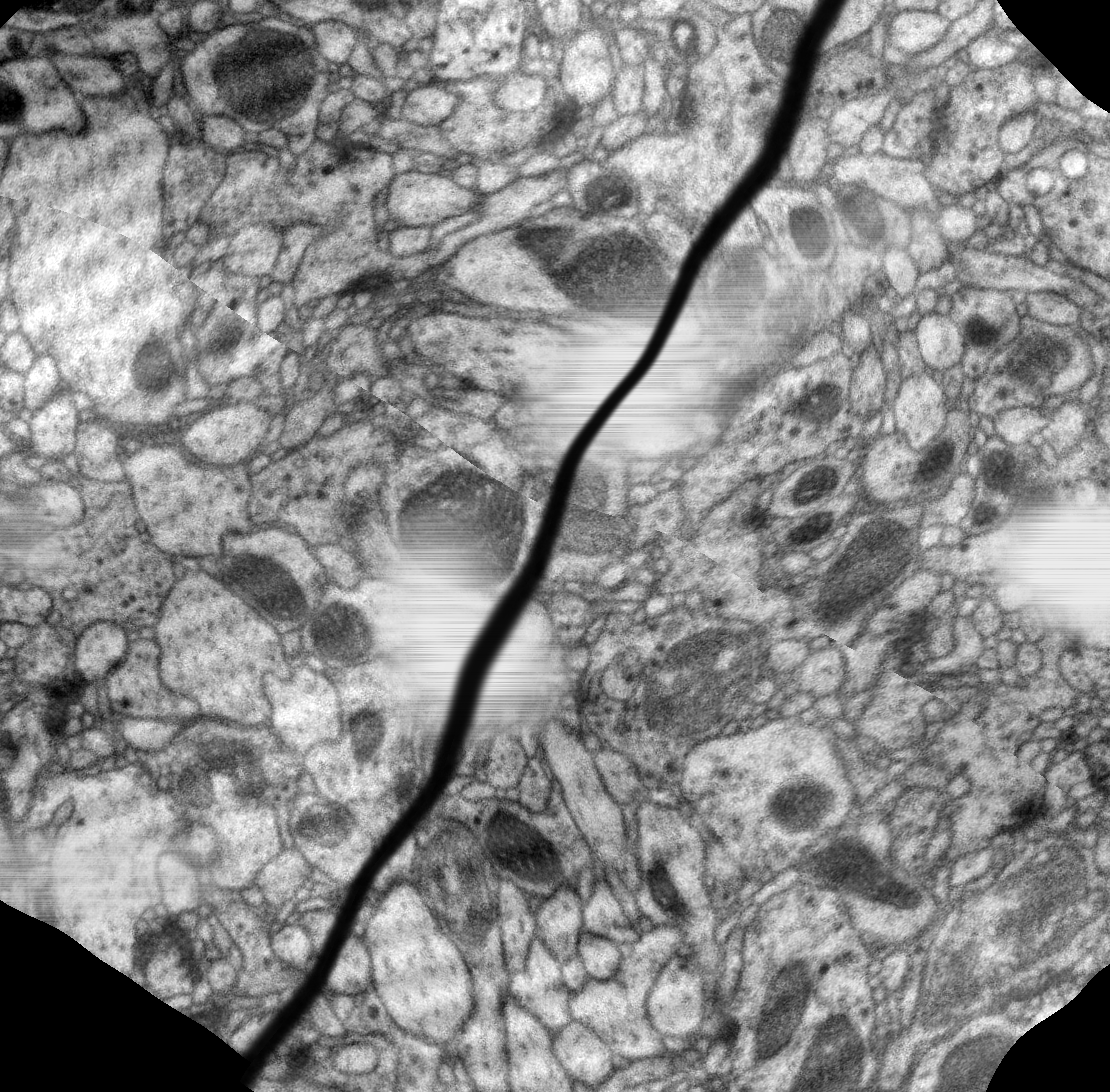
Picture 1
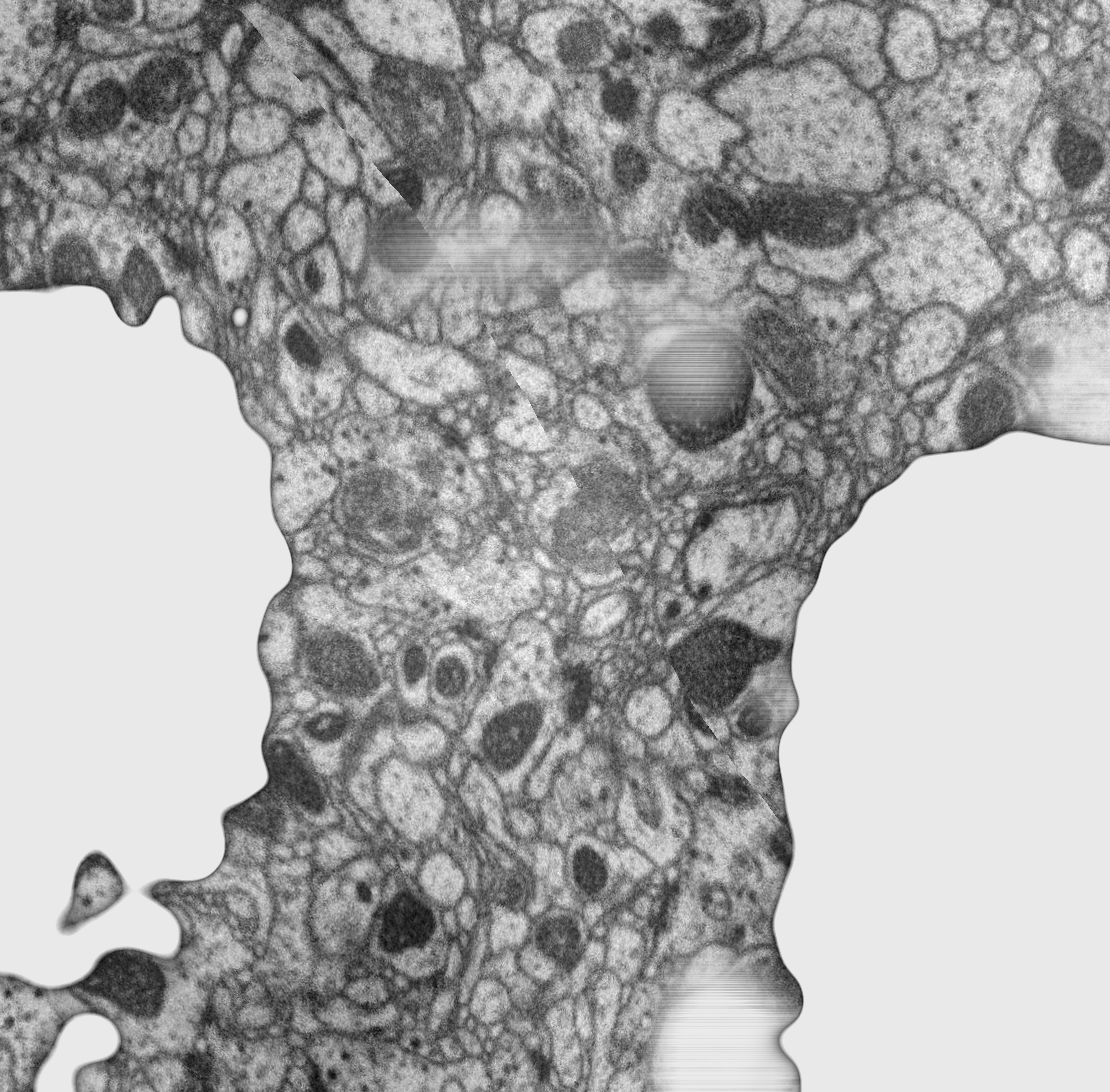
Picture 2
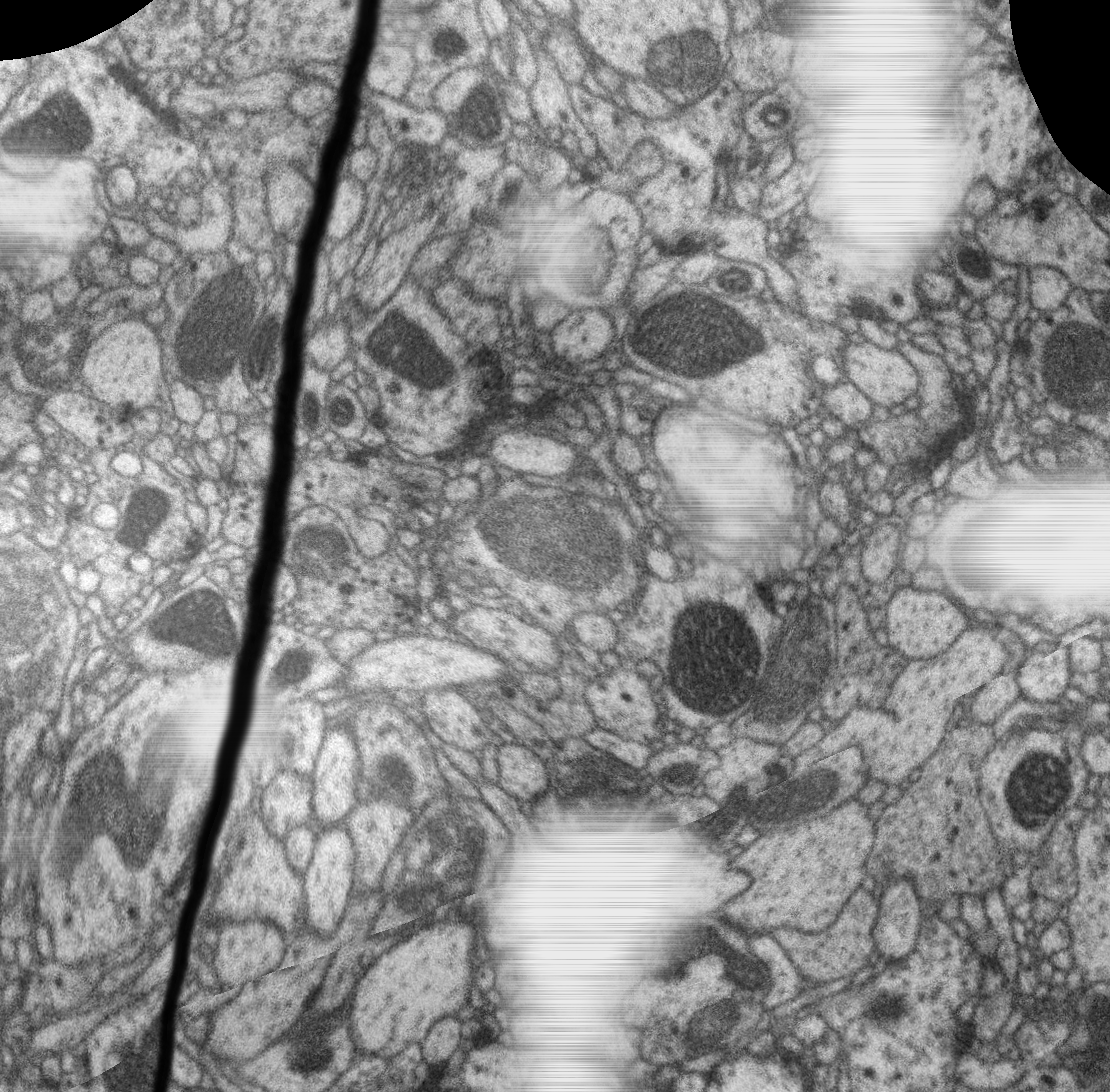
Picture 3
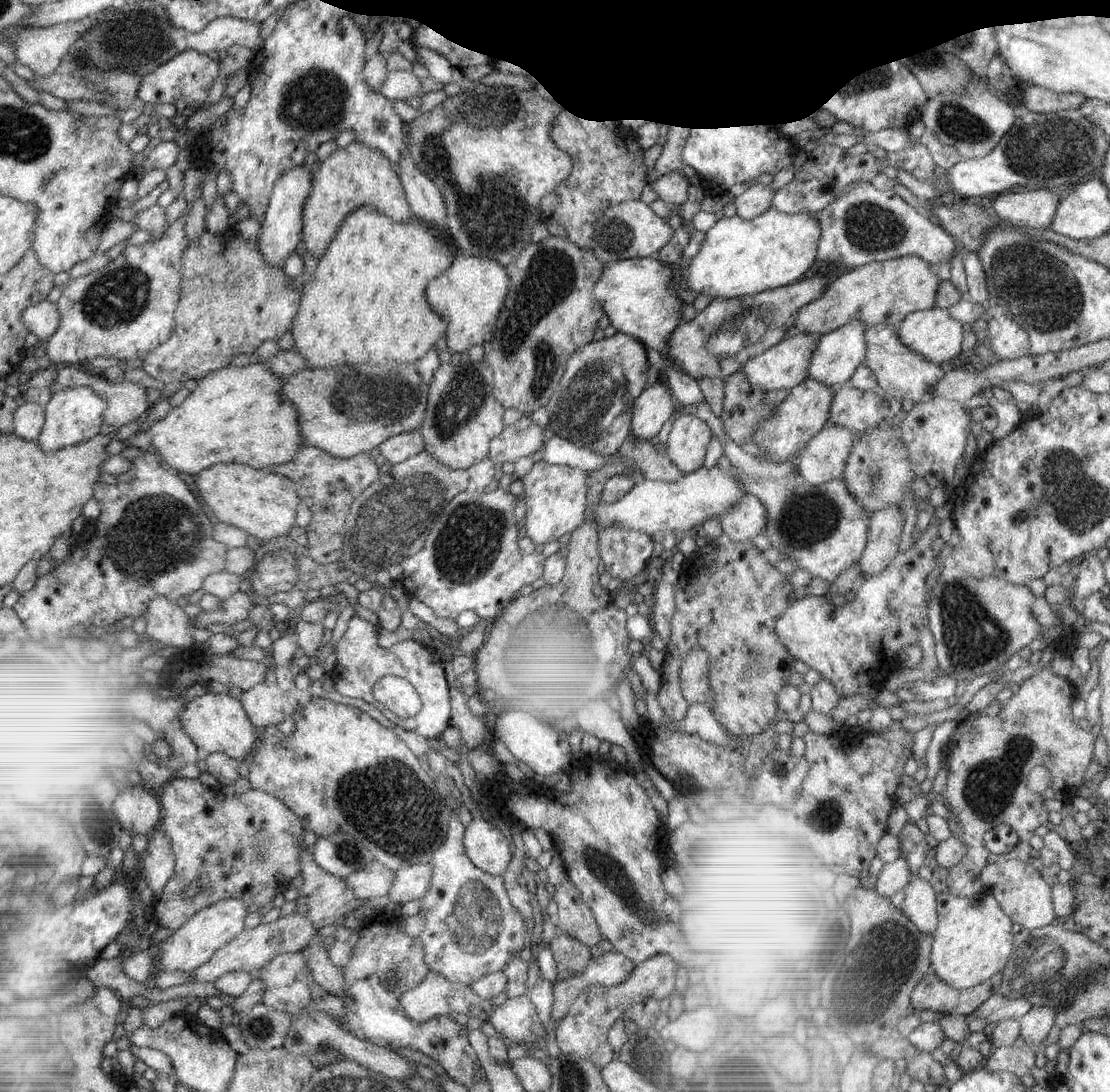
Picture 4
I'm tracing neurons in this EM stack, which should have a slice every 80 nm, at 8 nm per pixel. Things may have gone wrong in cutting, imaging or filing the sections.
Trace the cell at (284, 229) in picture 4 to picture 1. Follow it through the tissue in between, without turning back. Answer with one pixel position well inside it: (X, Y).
(101, 647)

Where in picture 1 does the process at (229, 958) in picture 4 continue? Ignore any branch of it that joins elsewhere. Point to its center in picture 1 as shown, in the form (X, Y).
(628, 96)

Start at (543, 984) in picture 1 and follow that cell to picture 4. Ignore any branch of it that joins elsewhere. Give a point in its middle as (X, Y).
(831, 362)

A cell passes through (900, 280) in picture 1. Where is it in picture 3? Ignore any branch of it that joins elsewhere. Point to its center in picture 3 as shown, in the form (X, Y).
(426, 127)

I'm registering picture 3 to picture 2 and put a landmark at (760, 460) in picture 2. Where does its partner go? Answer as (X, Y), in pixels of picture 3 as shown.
(759, 566)

